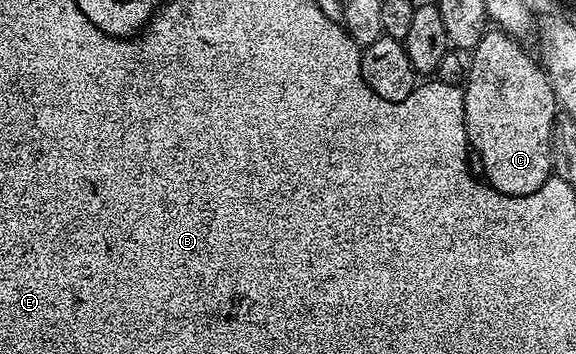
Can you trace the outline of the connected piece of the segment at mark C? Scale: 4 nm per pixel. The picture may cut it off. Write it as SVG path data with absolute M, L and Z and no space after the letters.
M499 28L484 32L482 41L470 52L471 61L466 67L464 88L464 128L469 148L480 158L483 178L498 193L522 197L534 193L552 175L552 130L558 114L554 89L548 80L547 70L528 56L519 38L507 35Z

